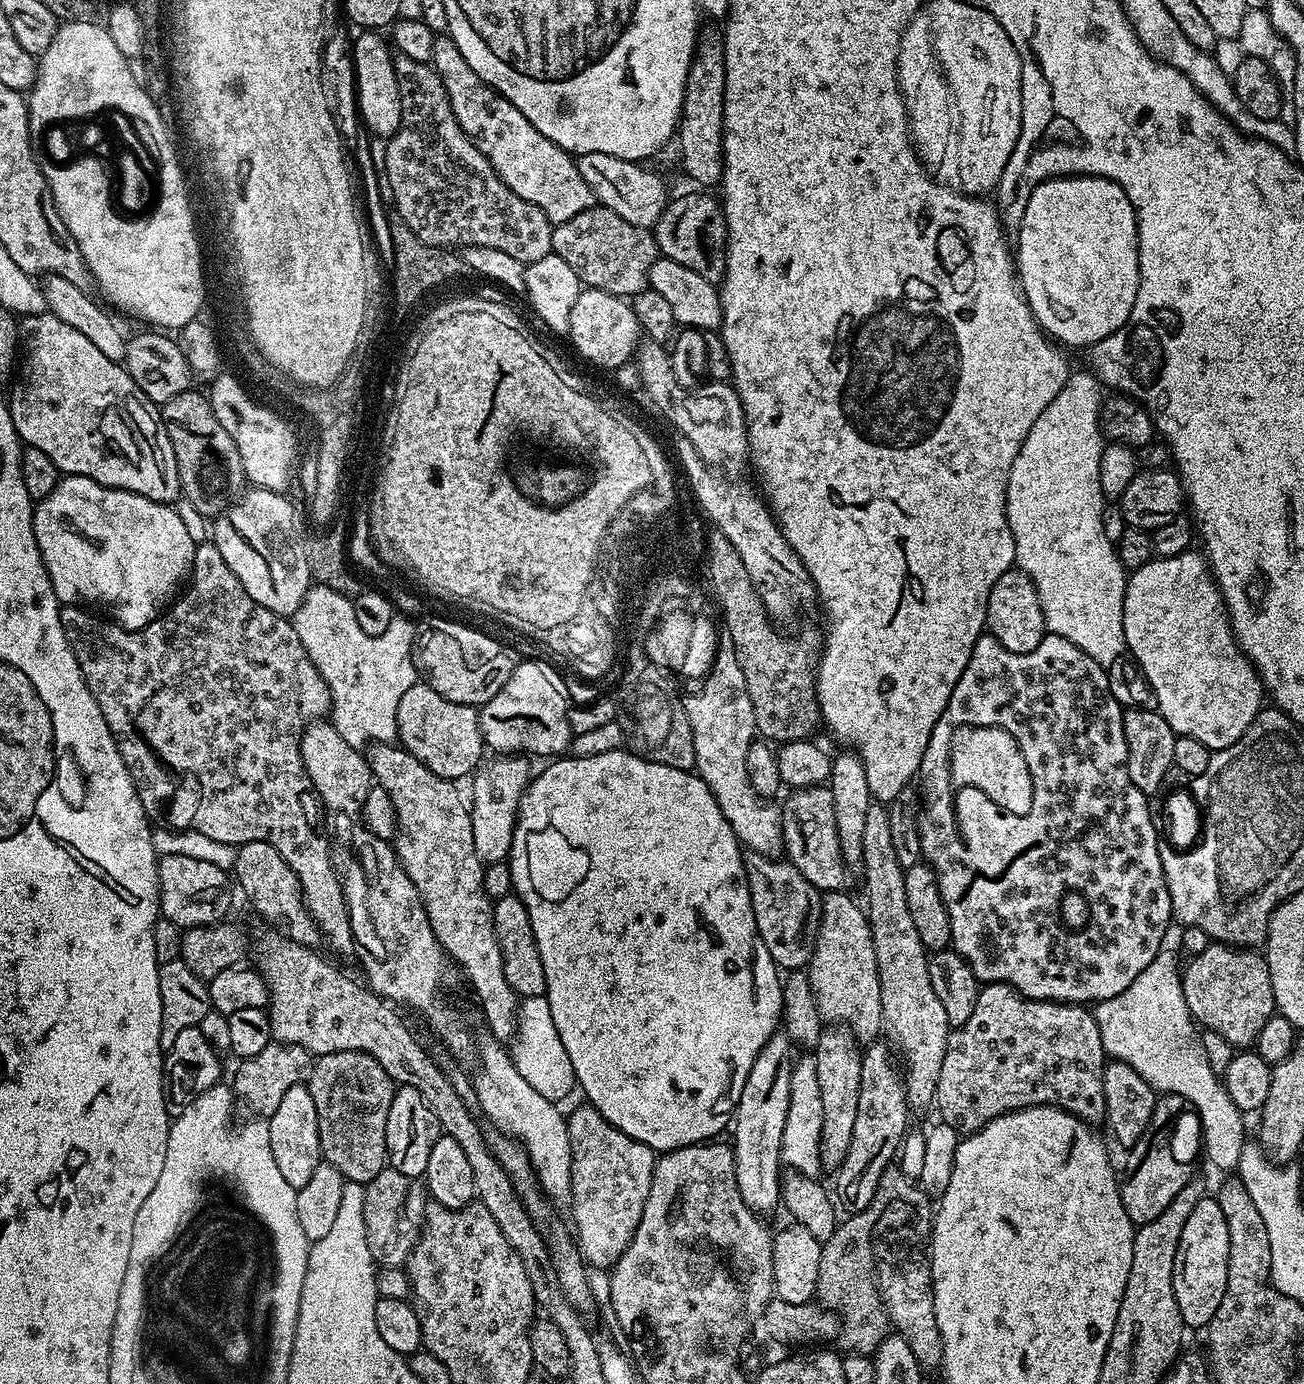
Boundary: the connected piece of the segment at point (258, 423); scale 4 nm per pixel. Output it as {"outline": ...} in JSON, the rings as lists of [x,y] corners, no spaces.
{"outline":[[[228,370],[221,371],[220,375],[211,381],[210,388],[214,414],[226,434],[234,438],[234,446],[238,446],[245,481],[254,488],[287,493],[288,483],[292,480],[292,467],[296,464],[295,430],[278,413],[271,412],[264,404],[259,404],[240,385],[239,378],[231,376]]]}

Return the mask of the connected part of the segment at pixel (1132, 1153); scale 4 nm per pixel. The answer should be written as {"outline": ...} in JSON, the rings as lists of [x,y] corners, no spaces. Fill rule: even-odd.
{"outline":[[[1161,1095],[1154,1106],[1154,1114],[1150,1118],[1150,1126],[1138,1138],[1138,1142],[1132,1145],[1127,1153],[1128,1165],[1122,1168],[1122,1179],[1120,1180],[1120,1197],[1122,1206],[1126,1206],[1126,1214],[1130,1214],[1132,1223],[1139,1226],[1158,1218],[1170,1202],[1174,1202],[1174,1194],[1186,1186],[1197,1175],[1196,1159],[1202,1156],[1202,1129],[1200,1127],[1200,1116],[1194,1110],[1194,1106],[1186,1098],[1181,1096]]]}

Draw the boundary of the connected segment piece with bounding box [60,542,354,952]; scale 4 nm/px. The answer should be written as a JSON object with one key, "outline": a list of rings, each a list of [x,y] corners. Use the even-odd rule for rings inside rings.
{"outline":[[[211,542],[197,543],[190,583],[183,589],[179,599],[165,611],[164,615],[159,616],[154,622],[150,622],[145,628],[131,632],[111,619],[99,620],[96,616],[99,615],[93,614],[84,606],[64,606],[60,609],[60,621],[64,627],[66,638],[74,650],[74,658],[78,658],[78,666],[82,670],[86,686],[94,694],[94,698],[102,710],[102,718],[106,718],[106,726],[110,726],[110,734],[122,754],[122,762],[126,762],[126,770],[134,782],[136,793],[149,821],[168,830],[179,829],[181,827],[180,804],[188,803],[188,816],[192,819],[191,827],[198,834],[206,834],[206,838],[214,838],[214,842],[226,842],[237,846],[251,840],[270,842],[270,846],[274,846],[274,850],[278,850],[278,854],[282,854],[282,858],[286,858],[286,866],[290,866],[290,870],[296,872],[300,889],[304,895],[304,905],[308,907],[312,921],[320,929],[321,937],[326,938],[326,944],[328,940],[329,946],[336,952],[353,951],[354,941],[350,930],[346,898],[336,868],[332,865],[333,850],[329,837],[325,833],[323,836],[316,829],[317,794],[306,774],[306,766],[302,762],[302,750],[300,749],[300,739],[305,728],[313,720],[323,717],[329,711],[332,700],[324,679],[318,674],[314,662],[310,662],[310,658],[306,654],[306,646],[302,646],[302,638],[298,638],[291,619],[266,610],[266,606],[258,606],[258,602],[254,602],[254,598],[250,598],[250,594],[246,594],[242,582],[238,582],[238,578],[234,578],[234,570],[230,570],[230,566],[226,566],[222,554],[218,554],[218,546]],[[187,784],[192,784],[192,789],[189,792],[184,789]]]}

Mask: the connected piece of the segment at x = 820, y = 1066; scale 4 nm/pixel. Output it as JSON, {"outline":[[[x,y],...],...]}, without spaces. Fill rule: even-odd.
{"outline":[[[828,1026],[821,1031],[812,1055],[815,1058],[815,1073],[822,1101],[820,1163],[825,1169],[834,1170],[845,1160],[854,1130],[855,1115],[858,1114],[862,1052],[850,1031],[842,1026]]]}

